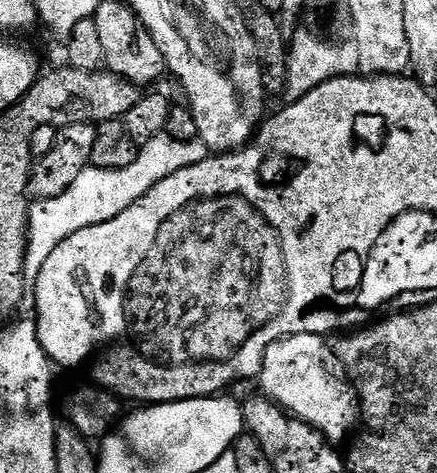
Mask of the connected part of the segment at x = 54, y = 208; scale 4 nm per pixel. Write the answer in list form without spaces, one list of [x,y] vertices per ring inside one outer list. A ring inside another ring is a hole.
[[[166,135],[153,139],[148,145],[142,146],[138,150],[138,157],[131,166],[124,169],[101,170],[89,167],[77,175],[77,180],[73,182],[73,187],[65,191],[65,195],[57,195],[57,199],[47,199],[45,201],[35,201],[30,206],[27,215],[27,250],[25,251],[25,267],[23,268],[24,282],[33,283],[37,275],[41,275],[41,267],[49,260],[49,255],[69,239],[69,235],[77,235],[77,231],[85,231],[85,227],[93,227],[121,215],[133,203],[137,203],[151,190],[151,188],[161,179],[181,171],[185,167],[193,167],[201,163],[209,156],[207,144],[201,140],[178,141]]]

